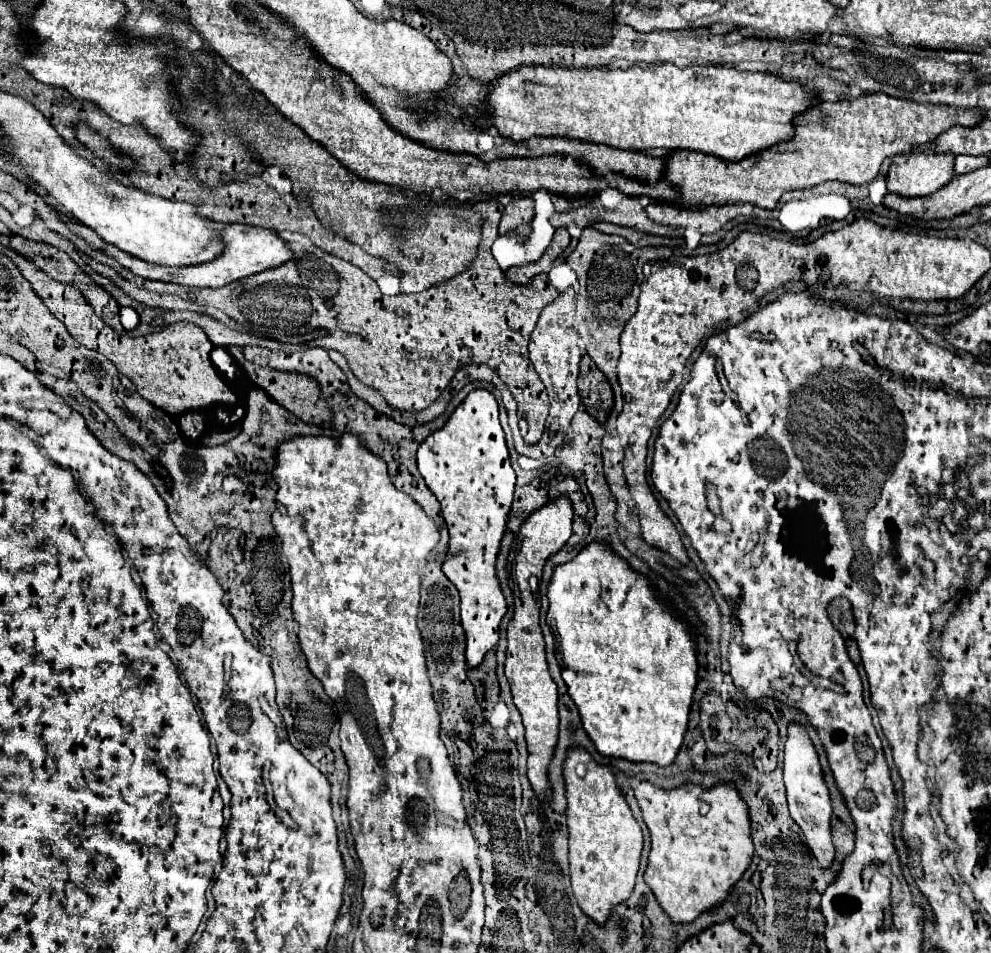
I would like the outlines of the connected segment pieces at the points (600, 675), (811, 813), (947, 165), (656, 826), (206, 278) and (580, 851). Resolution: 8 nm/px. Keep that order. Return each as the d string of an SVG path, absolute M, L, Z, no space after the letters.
M604 543L582 547L580 555L556 565L548 585L548 627L554 635L556 659L572 701L578 705L584 731L596 749L608 757L670 765L688 731L692 695L698 683L698 643L694 627L676 615L674 607L658 595L648 577L634 571L628 561Z
M790 723L788 741L786 741L786 757L784 757L784 785L788 795L788 807L792 819L802 827L806 843L814 857L828 867L834 859L834 845L830 837L830 793L822 775L822 767L816 755L816 749L804 729L802 723Z
M910 153L892 159L888 191L902 197L926 197L948 185L954 173L954 153Z
M640 781L634 789L634 795L642 809L642 819L648 825L652 837L652 849L644 879L672 921L690 923L702 911L724 901L730 887L742 877L750 863L754 845L748 805L742 795L738 795L738 787L734 787L734 783L716 783L714 787L682 783L674 789L662 789L652 785L650 781Z
M46 199L46 203L56 211L58 219L70 229L74 231L80 239L84 239L92 249L96 251L102 251L106 253L108 257L116 259L122 267L130 269L132 273L144 277L144 279L154 279L154 281L168 281L168 283L178 283L178 285L186 285L186 287L222 287L222 285L228 285L232 281L238 281L242 277L248 277L248 275L254 275L254 273L260 273L264 269L270 269L270 267L278 267L282 263L286 263L288 259L292 259L292 253L290 249L286 247L286 243L270 229L264 229L264 227L252 227L252 225L226 225L224 229L218 231L218 235L222 235L222 243L224 243L224 249L222 249L222 255L218 255L218 259L210 261L210 263L200 263L200 265L194 265L194 267L178 267L178 269L172 269L172 267L154 267L154 263L142 263L142 259L134 259L132 255L126 255L124 251L118 251L118 247L110 247L108 243L102 243L102 239L98 239L98 235L94 235L90 231L90 227L86 227L84 223L78 223L78 219L70 219L62 209L58 209L56 203L50 203L50 199Z
M568 749L562 763L562 777L568 801L566 815L572 891L580 909L596 923L604 923L610 909L628 899L634 889L642 853L642 831L616 783L612 767L596 763L586 749Z

